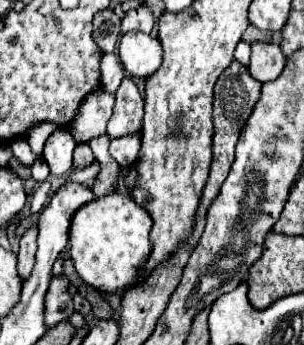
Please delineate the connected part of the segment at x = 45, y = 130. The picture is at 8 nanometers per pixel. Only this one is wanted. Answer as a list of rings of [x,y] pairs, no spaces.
[[[42,123],[38,125],[35,129],[29,131],[27,137],[24,137],[24,139],[27,142],[45,141],[45,138],[47,138],[50,134],[52,134],[56,130],[60,129],[63,128],[60,128],[53,124]]]

